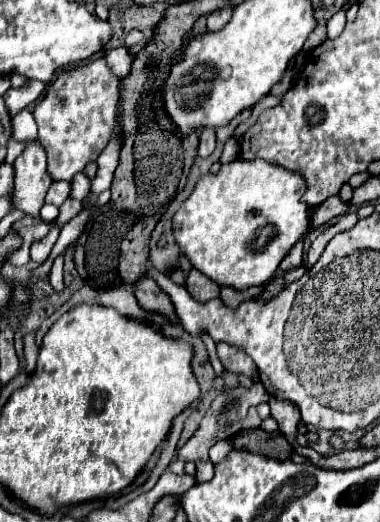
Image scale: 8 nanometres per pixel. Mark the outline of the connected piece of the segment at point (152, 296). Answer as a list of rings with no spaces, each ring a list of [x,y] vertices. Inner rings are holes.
[[[142,277],[136,285],[132,285],[132,291],[134,291],[140,307],[144,307],[148,311],[162,313],[162,315],[178,321],[178,317],[174,313],[174,307],[172,307],[172,303],[168,299],[168,295],[150,277]]]

